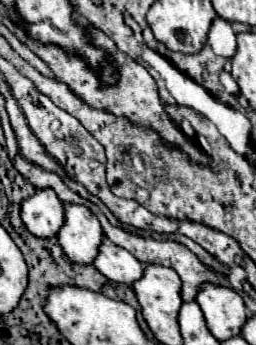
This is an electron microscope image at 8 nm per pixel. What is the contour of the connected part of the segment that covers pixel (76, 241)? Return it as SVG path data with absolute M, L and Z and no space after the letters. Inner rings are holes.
M66 204L64 226L56 236L62 250L74 264L92 264L102 242L98 218L82 204Z

